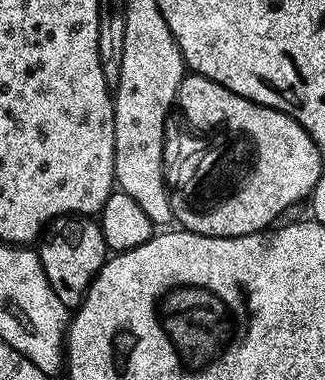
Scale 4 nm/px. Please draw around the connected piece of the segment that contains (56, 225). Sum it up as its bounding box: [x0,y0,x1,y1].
[37,214,109,310]

